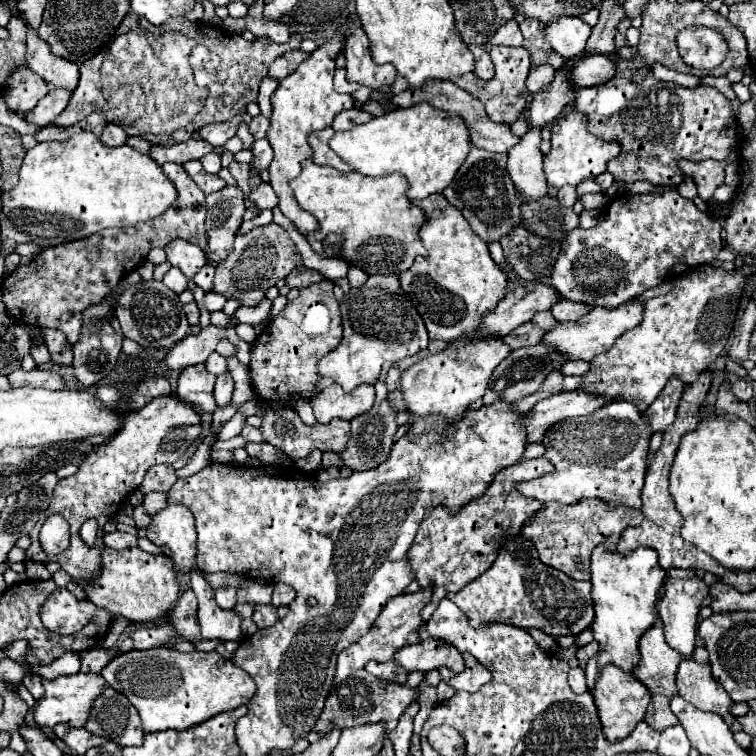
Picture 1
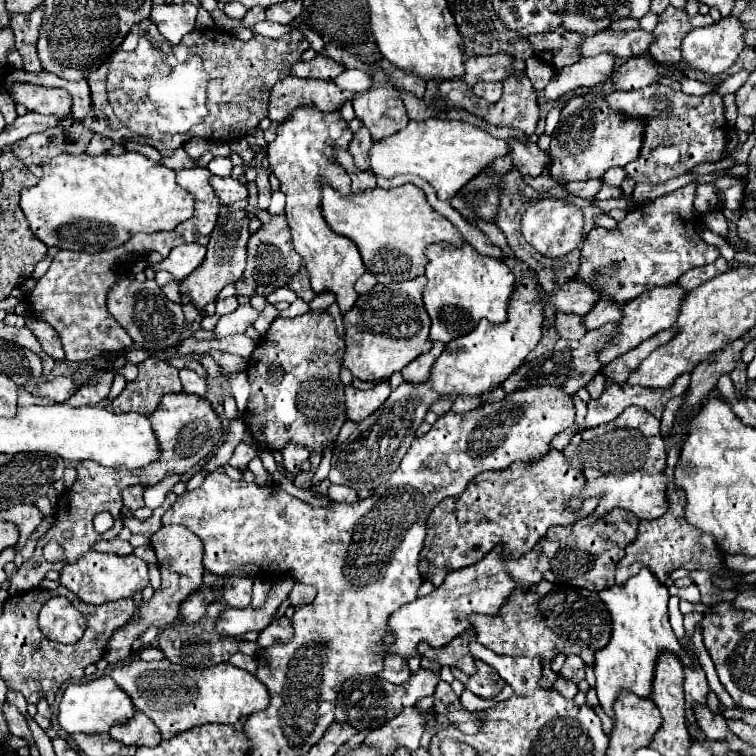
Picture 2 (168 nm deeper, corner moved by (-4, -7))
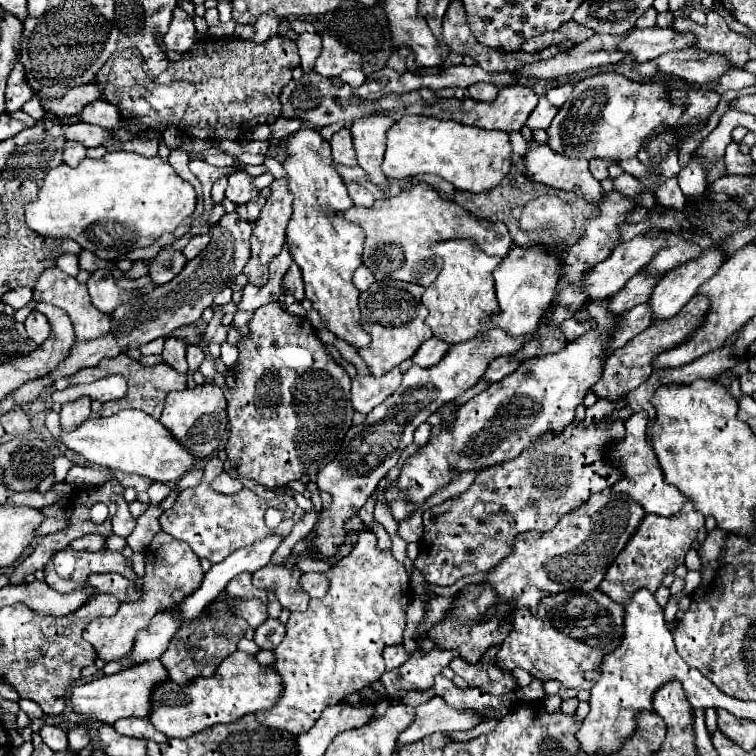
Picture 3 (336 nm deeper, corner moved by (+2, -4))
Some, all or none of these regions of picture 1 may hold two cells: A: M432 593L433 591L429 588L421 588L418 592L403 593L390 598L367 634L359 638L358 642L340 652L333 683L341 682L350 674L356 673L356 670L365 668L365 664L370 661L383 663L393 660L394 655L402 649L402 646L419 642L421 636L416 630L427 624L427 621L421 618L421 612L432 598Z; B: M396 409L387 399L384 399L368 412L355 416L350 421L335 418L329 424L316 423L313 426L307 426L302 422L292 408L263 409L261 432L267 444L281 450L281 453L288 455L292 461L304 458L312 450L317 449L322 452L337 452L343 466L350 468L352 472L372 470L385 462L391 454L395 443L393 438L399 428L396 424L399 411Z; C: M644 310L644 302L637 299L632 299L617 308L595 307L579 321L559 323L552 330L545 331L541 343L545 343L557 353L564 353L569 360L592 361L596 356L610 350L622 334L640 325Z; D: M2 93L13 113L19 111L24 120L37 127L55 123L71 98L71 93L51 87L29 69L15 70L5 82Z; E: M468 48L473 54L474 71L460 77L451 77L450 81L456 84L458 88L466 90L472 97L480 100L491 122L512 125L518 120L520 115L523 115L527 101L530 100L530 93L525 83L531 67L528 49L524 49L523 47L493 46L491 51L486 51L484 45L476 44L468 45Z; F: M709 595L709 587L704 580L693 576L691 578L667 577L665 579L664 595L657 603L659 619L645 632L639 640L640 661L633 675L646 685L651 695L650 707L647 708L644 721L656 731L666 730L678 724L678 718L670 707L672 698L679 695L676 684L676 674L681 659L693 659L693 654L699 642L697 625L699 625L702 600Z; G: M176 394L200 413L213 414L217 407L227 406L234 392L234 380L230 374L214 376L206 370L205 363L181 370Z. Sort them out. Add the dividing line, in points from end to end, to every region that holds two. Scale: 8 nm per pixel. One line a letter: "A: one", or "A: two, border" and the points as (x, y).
A: one
B: two, border (349, 421), (350, 436), (345, 446), (338, 453)
C: one
D: two, border (51, 87), (37, 102), (23, 115)
E: two, border (489, 51), (488, 54), (494, 66), (492, 77), (482, 79), (473, 71)
F: two, border (660, 618), (665, 641), (681, 658)
G: two, border (217, 377), (212, 391), (217, 406)

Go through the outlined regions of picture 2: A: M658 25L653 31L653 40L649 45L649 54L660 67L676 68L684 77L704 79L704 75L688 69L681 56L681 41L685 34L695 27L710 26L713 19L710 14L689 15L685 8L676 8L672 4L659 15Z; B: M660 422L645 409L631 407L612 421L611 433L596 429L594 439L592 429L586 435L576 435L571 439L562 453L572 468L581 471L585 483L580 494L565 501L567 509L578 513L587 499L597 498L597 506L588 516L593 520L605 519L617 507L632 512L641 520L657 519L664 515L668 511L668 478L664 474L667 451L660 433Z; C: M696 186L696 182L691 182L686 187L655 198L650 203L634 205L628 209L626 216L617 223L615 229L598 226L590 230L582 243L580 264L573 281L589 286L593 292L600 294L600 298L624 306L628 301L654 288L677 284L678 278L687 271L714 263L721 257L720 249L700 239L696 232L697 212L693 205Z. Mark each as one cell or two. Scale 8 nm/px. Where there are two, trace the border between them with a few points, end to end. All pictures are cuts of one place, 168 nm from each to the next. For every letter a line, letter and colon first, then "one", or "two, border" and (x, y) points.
A: one
B: one
C: one

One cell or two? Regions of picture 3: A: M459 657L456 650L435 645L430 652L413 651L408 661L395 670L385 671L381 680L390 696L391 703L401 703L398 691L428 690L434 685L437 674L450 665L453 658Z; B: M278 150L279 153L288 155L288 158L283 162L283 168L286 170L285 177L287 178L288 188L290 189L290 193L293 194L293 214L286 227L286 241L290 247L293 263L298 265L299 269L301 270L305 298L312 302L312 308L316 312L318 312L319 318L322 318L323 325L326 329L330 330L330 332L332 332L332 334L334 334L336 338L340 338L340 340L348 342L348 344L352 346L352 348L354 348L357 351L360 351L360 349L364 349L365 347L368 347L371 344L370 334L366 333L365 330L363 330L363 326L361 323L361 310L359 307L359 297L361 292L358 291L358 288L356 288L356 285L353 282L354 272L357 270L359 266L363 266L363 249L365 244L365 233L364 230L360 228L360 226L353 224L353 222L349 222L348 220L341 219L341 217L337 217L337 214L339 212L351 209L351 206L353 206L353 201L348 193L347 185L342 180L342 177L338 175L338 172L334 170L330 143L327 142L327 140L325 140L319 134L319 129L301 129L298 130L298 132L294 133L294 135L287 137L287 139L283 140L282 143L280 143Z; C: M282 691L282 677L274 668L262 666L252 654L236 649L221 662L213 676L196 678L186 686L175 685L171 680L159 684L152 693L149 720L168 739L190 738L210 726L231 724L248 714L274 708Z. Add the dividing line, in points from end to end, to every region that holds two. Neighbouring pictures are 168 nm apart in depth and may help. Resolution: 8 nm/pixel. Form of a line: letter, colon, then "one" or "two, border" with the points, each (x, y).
A: one
B: one
C: one

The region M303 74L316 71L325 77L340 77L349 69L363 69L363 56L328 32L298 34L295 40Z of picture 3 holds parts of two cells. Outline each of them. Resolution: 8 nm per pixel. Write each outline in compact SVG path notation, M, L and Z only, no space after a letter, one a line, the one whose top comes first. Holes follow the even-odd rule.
M303 32L298 34L295 40L300 57L300 68L303 74L313 73L317 58L320 57L323 50L321 35L319 33Z
M323 32L321 42L323 50L317 58L315 71L325 77L340 77L349 69L363 69L363 56L335 38L335 35Z

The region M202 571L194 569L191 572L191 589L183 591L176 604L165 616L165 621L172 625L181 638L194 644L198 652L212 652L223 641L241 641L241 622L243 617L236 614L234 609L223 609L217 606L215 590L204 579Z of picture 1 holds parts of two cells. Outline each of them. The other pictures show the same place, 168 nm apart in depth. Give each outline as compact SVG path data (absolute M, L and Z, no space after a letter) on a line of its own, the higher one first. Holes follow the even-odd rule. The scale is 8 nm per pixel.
M194 569L191 572L191 590L197 595L197 623L201 637L219 639L220 641L241 641L241 622L243 617L234 609L223 609L217 606L215 590L204 579L202 571Z
M183 591L176 604L165 616L165 621L172 625L181 638L194 644L198 652L212 652L223 641L201 637L197 623L197 609L199 602L194 591Z

